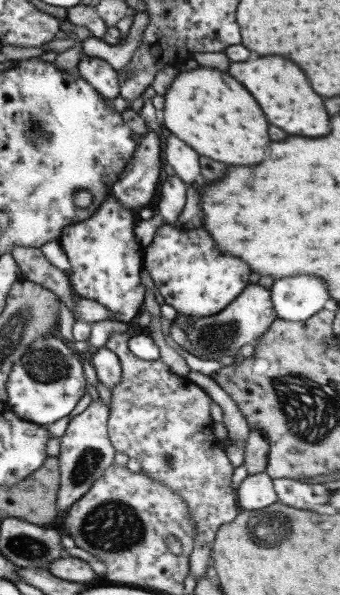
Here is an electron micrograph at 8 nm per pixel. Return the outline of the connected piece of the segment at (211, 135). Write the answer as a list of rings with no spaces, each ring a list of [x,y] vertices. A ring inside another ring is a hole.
[[[208,67],[178,72],[163,97],[162,127],[198,155],[226,165],[254,165],[262,161],[270,141],[266,135],[266,119],[250,93],[230,75]]]

